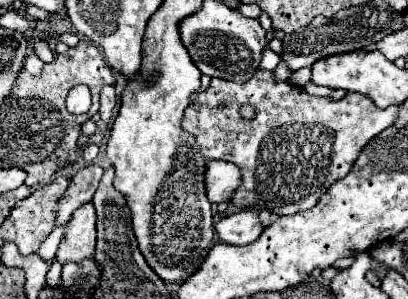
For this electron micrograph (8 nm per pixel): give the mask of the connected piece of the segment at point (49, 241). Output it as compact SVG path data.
M60 226L60 228L56 228L46 240L41 244L37 254L46 261L51 261L55 258L55 253L58 250L58 246L60 240L62 240L62 232L64 232L66 228L64 226Z

